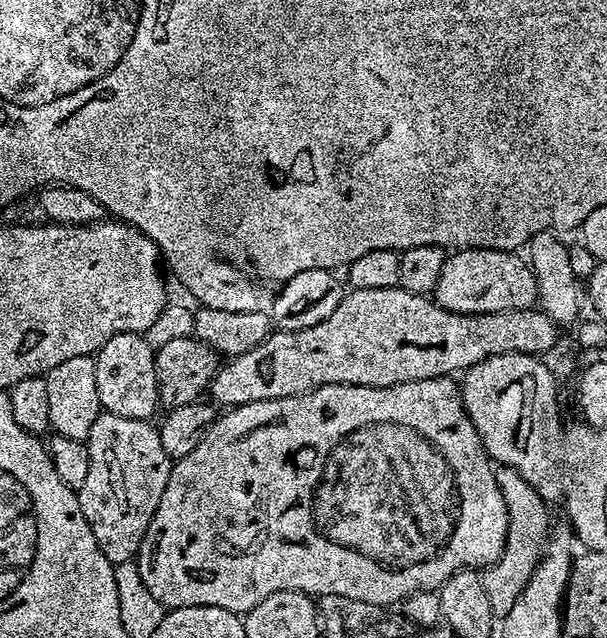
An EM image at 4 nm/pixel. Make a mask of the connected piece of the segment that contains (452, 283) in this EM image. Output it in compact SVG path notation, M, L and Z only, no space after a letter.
M472 247L459 249L448 254L443 260L433 290L433 302L437 307L443 307L458 315L484 315L498 311L516 311L531 307L535 300L535 285L530 271L518 254L497 247Z

